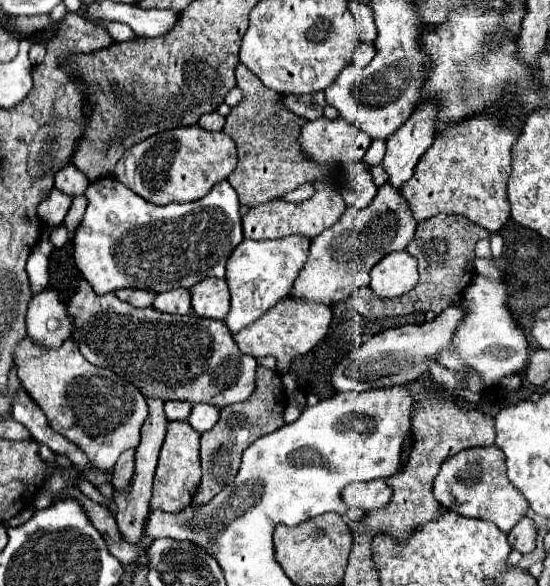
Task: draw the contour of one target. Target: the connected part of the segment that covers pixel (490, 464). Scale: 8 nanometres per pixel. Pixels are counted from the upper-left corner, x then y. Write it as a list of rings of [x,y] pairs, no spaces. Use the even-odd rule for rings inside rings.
[[[471,447],[455,457],[449,457],[439,475],[433,481],[435,499],[449,511],[461,517],[475,517],[495,523],[503,533],[509,533],[513,525],[527,513],[529,503],[525,495],[511,485],[505,473],[505,455],[499,447]]]

